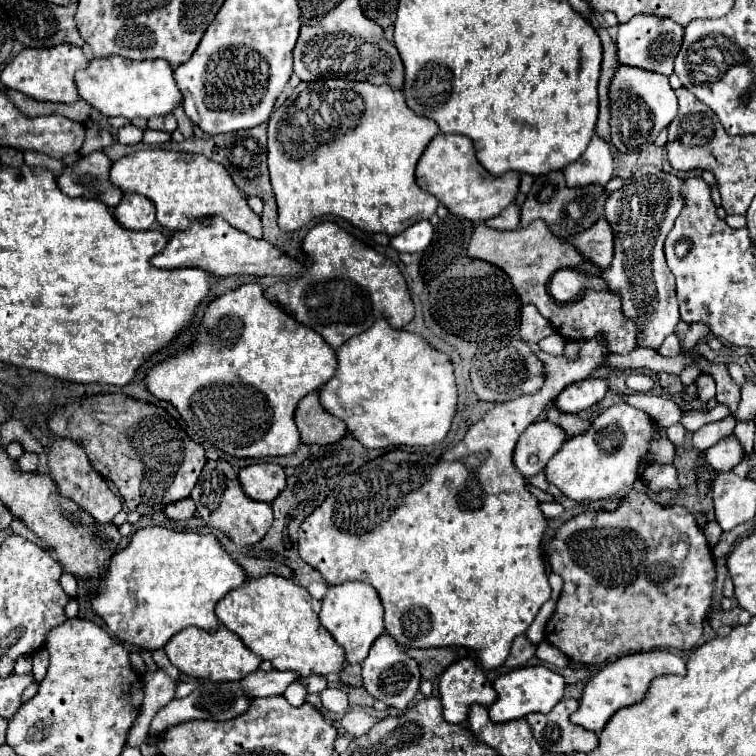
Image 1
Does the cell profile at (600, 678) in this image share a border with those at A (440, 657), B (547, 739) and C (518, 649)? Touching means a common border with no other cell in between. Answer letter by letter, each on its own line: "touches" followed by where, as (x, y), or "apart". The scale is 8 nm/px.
A: apart
B: touches (579, 724)
C: apart

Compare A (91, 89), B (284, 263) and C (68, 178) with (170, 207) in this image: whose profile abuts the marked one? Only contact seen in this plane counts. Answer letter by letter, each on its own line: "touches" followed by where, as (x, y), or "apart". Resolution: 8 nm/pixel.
A: apart
B: touches (224, 220)
C: touches (111, 182)

